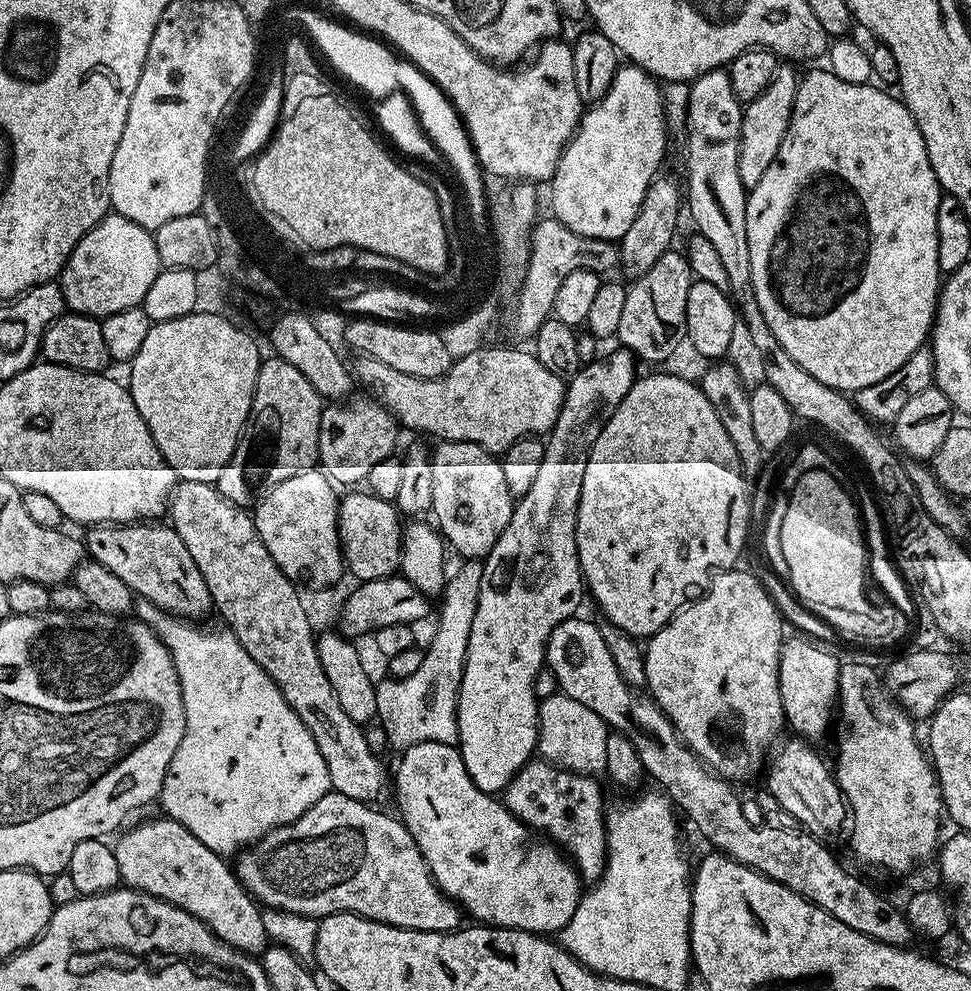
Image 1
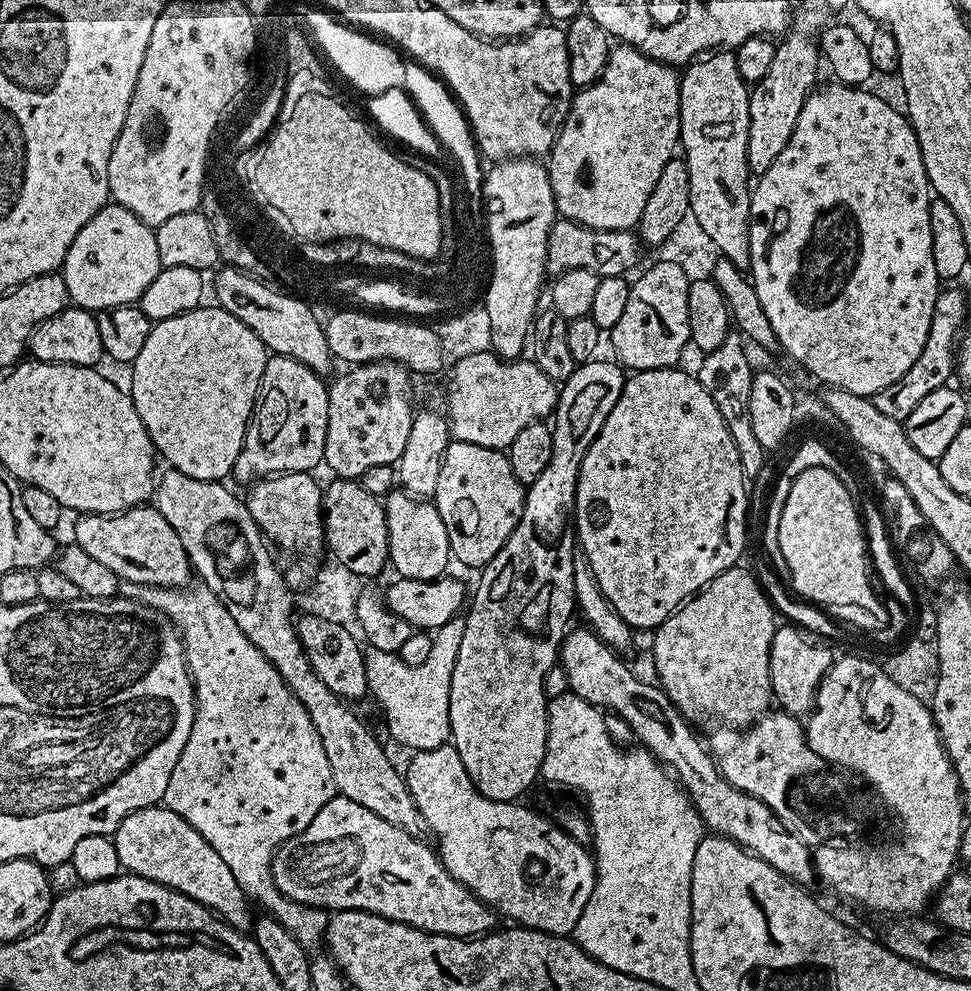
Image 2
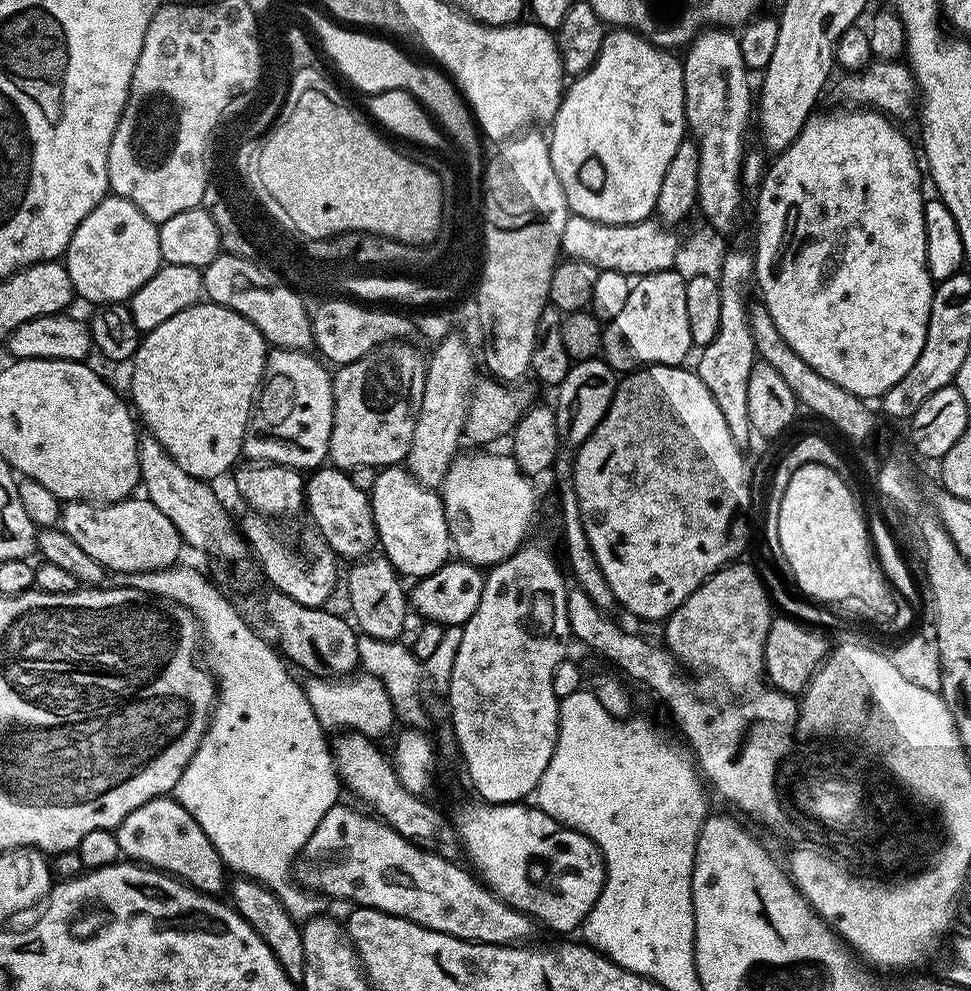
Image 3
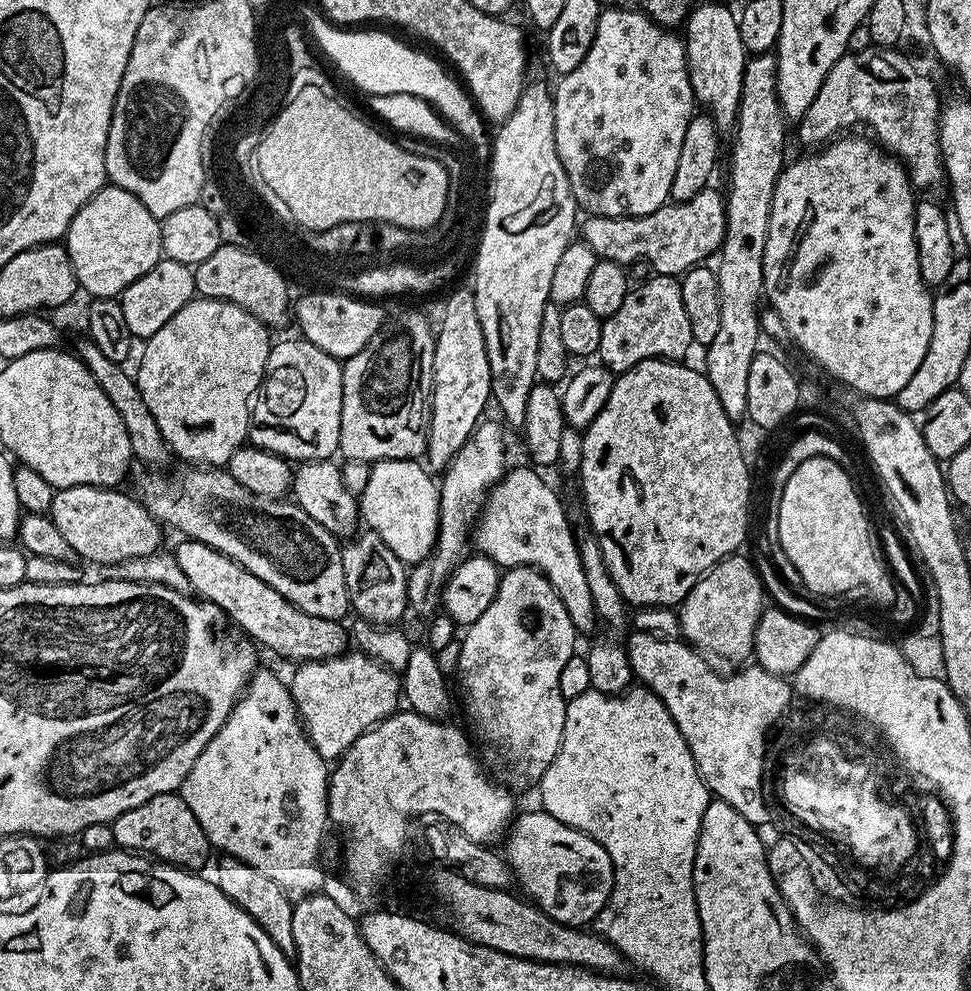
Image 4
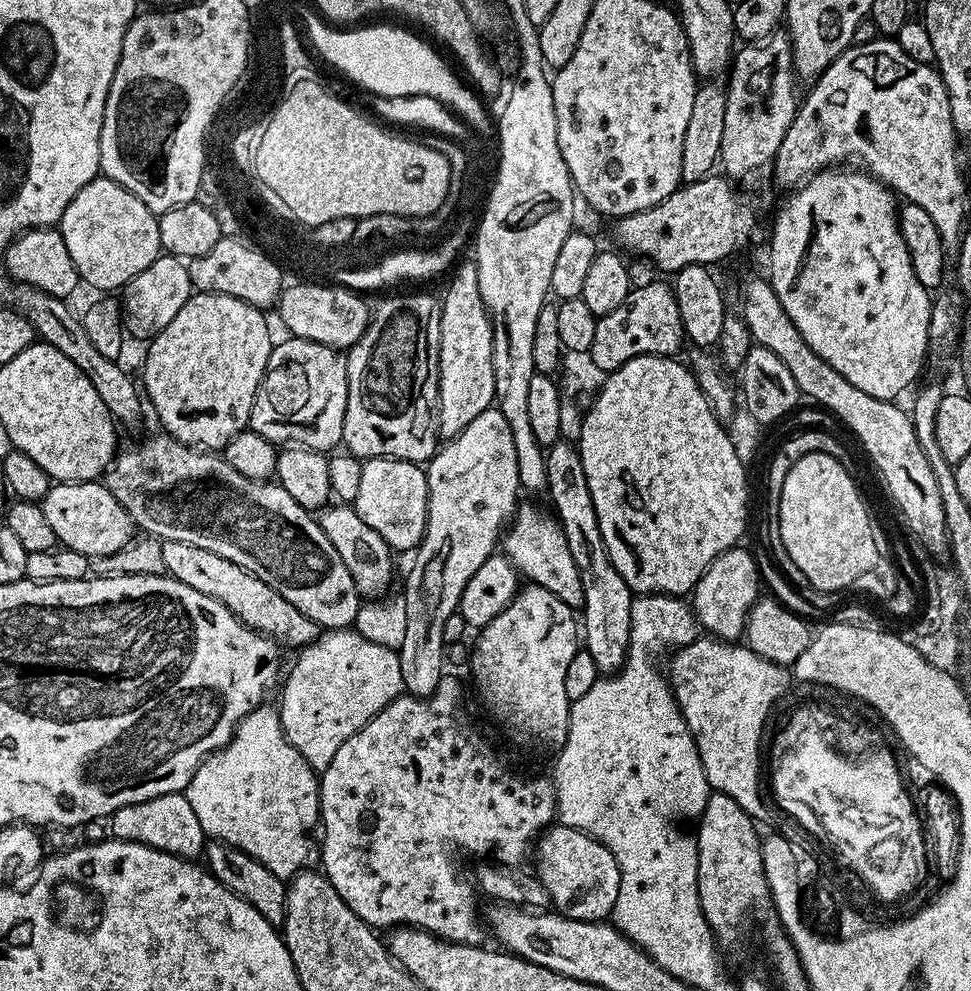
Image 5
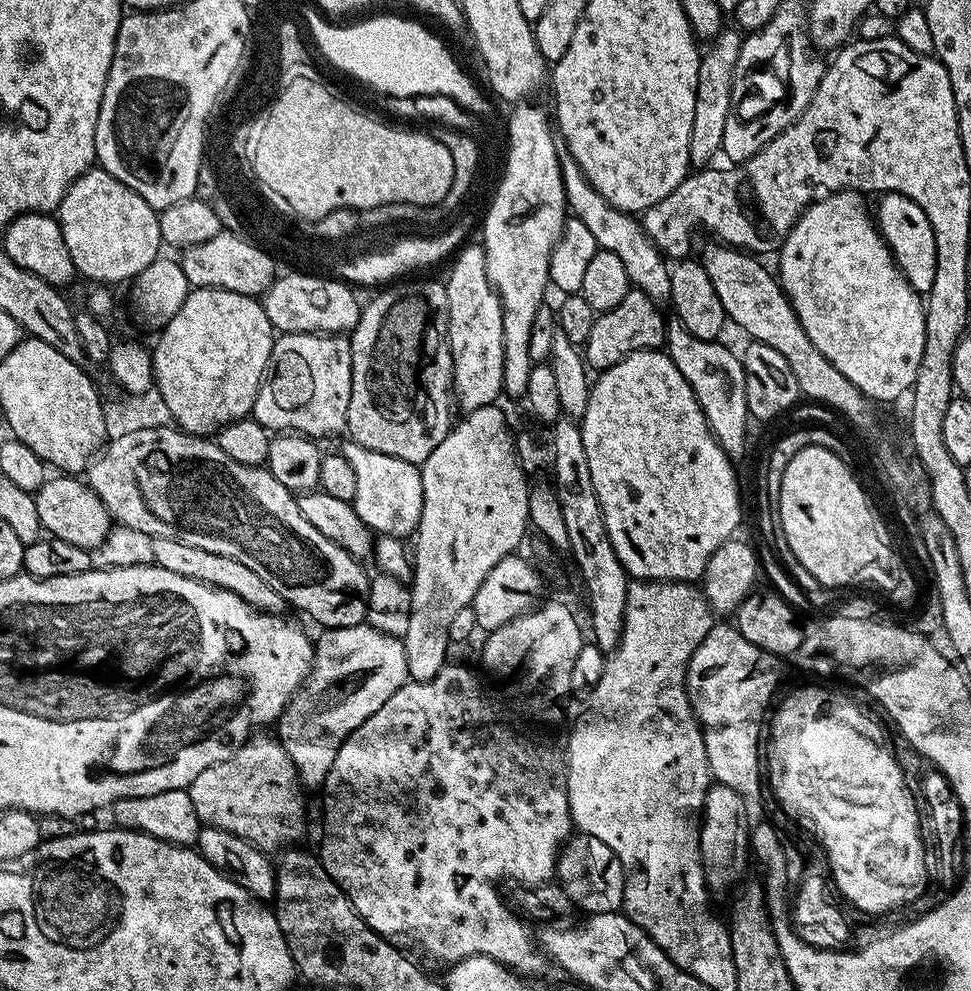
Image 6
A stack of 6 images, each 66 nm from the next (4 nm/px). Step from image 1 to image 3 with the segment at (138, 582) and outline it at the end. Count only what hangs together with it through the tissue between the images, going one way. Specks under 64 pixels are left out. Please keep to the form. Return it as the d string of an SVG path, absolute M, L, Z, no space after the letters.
M129 498L127 500L113 500L111 502L93 502L91 500L70 500L63 505L59 527L64 529L94 562L98 562L109 573L114 572L153 572L159 568L170 568L177 563L182 549L180 531L154 506L147 498Z

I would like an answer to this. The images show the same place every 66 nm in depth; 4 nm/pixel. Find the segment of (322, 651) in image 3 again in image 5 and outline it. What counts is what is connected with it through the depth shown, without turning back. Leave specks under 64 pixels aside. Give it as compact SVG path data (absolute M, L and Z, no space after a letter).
M166 540L162 543L162 562L164 571L175 580L198 590L198 594L206 594L226 605L236 617L248 628L261 633L281 645L289 644L293 650L299 650L306 644L315 643L322 629L314 623L302 610L298 610L278 590L274 590L262 578L248 572L242 566L230 562L230 558L222 558L205 548L183 544L177 540Z

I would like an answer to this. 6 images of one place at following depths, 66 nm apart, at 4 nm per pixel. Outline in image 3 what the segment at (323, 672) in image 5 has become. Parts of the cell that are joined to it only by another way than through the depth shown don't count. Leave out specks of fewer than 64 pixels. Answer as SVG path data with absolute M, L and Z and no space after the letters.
M353 674L343 678L312 678L306 684L306 691L310 698L310 706L314 706L314 714L318 722L326 730L347 730L361 732L363 736L381 738L391 730L392 724L397 723L396 711L390 702L390 694L386 692L386 686L378 678L367 674Z

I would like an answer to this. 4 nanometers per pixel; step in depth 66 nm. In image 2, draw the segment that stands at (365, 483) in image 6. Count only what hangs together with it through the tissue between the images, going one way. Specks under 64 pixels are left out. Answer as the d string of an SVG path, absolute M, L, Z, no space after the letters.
M392 490L383 501L388 527L388 558L396 567L396 576L405 580L437 580L449 571L448 560L453 559L446 525L435 503L417 500L403 490Z

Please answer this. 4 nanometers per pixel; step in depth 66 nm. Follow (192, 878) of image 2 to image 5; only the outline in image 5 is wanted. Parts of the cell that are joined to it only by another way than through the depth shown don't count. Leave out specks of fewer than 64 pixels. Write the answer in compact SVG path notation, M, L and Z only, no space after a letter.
M183 792L162 794L146 802L134 802L130 806L122 806L110 817L110 832L115 839L133 840L190 861L195 861L206 847L202 825L198 822L194 809L190 807L190 802Z

